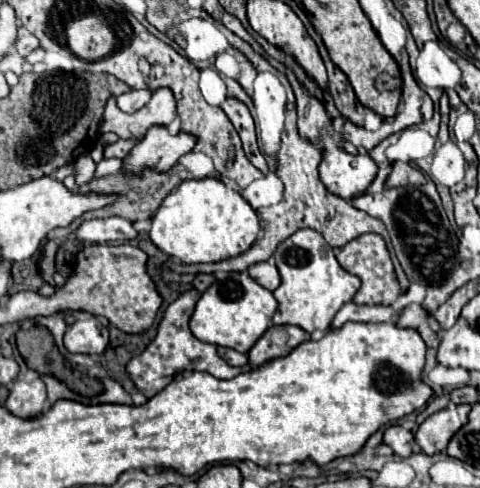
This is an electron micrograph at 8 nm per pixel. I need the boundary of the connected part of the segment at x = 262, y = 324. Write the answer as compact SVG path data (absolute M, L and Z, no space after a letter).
M246 271L230 273L224 279L218 279L214 285L210 285L208 291L200 295L194 315L190 319L190 329L194 337L204 343L222 345L236 349L240 353L248 353L268 329L276 305L278 303L274 295L268 289L260 287L254 279L250 279Z

